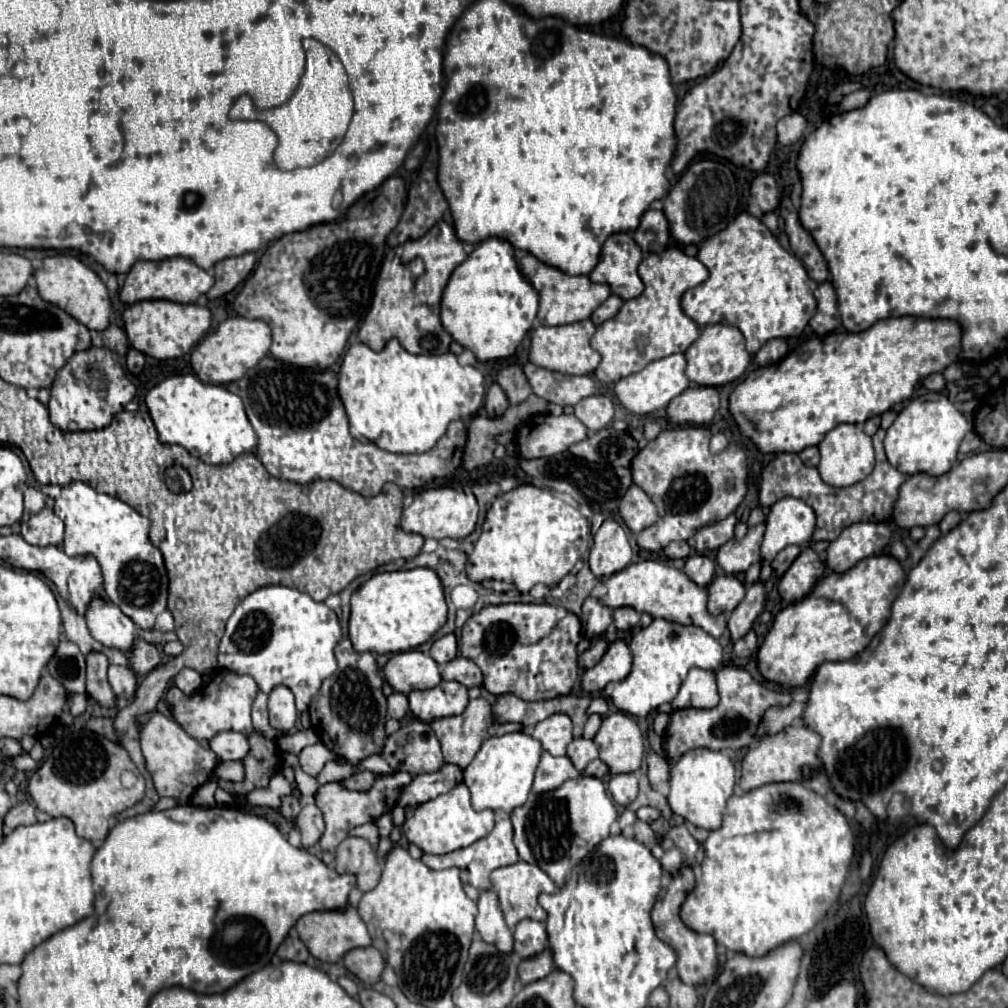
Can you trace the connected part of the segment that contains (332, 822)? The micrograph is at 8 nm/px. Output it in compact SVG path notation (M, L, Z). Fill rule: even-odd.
M395 773L391 777L385 777L385 775L377 777L373 789L365 791L365 793L347 791L347 789L341 787L341 783L327 783L327 785L323 785L319 789L317 797L315 797L317 807L323 811L323 817L325 817L325 833L319 839L321 849L333 853L337 849L337 845L349 835L349 831L353 827L363 825L363 823L371 823L377 817L381 817L383 813L389 813L397 805L397 799L399 799L403 787L407 787L409 783L411 783L411 775L409 773Z

